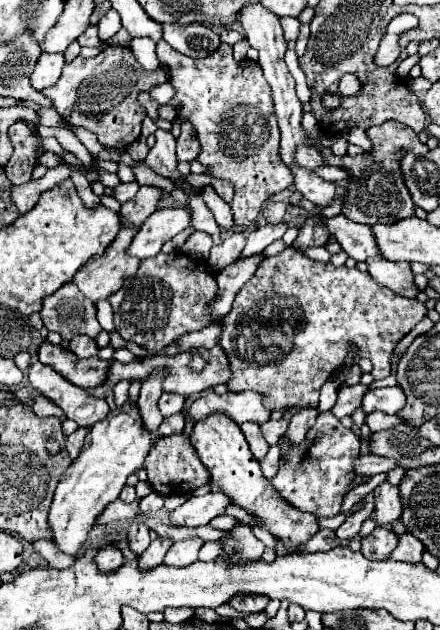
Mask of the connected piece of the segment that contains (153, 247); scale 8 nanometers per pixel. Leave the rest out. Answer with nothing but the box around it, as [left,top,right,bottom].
[128,207,190,259]

